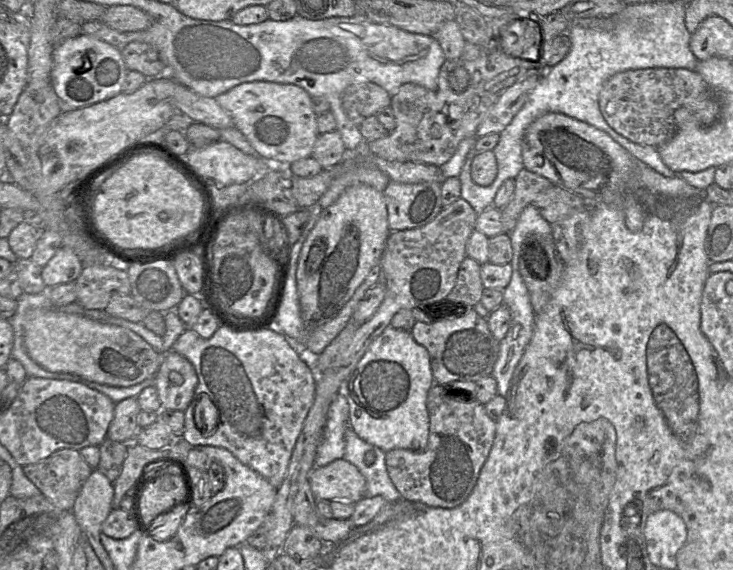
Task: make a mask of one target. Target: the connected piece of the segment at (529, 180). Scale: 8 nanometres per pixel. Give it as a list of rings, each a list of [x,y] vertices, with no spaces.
[[[523,168],[515,180],[515,189],[511,200],[500,209],[505,233],[510,233],[515,228],[523,209],[532,204],[537,196],[552,187],[551,181],[543,176],[532,173]]]

